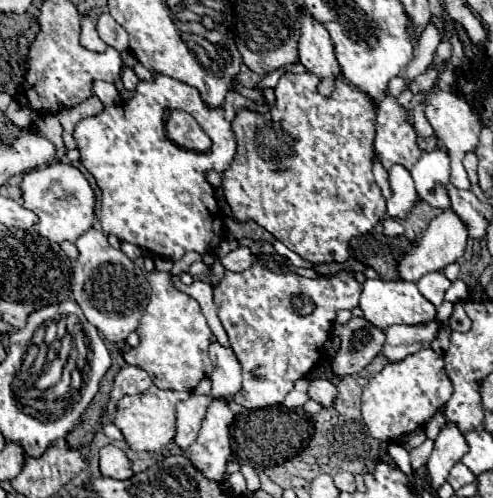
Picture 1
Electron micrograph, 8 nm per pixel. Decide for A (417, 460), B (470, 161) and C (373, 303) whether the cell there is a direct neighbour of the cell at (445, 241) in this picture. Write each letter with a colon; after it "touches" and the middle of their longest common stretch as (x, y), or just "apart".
A: apart
B: apart
C: touches (407, 281)

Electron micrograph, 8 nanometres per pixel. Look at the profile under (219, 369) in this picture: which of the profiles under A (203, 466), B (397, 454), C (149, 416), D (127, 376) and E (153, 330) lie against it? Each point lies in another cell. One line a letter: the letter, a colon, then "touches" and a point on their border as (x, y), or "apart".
A: touches (223, 398)
B: apart
C: apart
D: apart
E: touches (208, 356)

